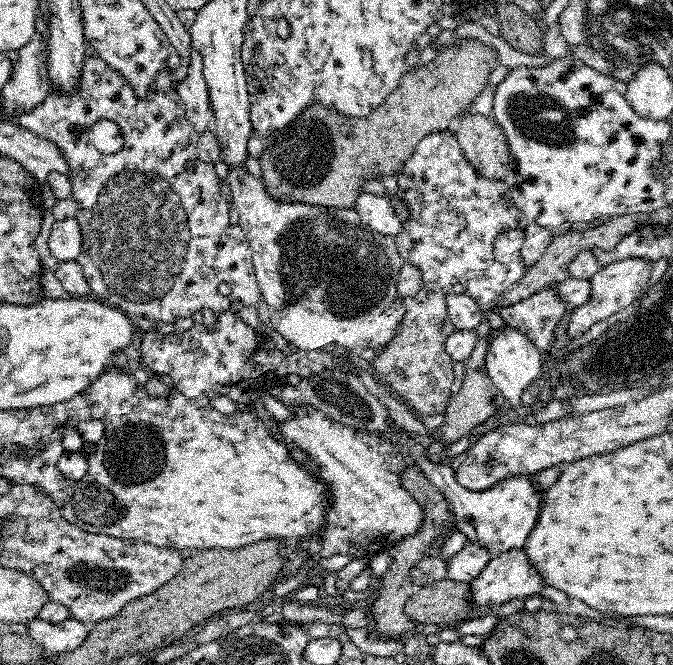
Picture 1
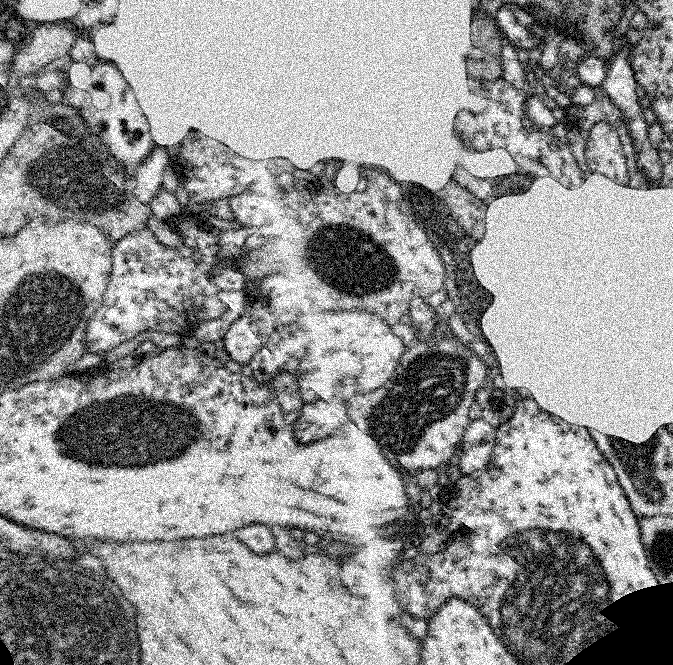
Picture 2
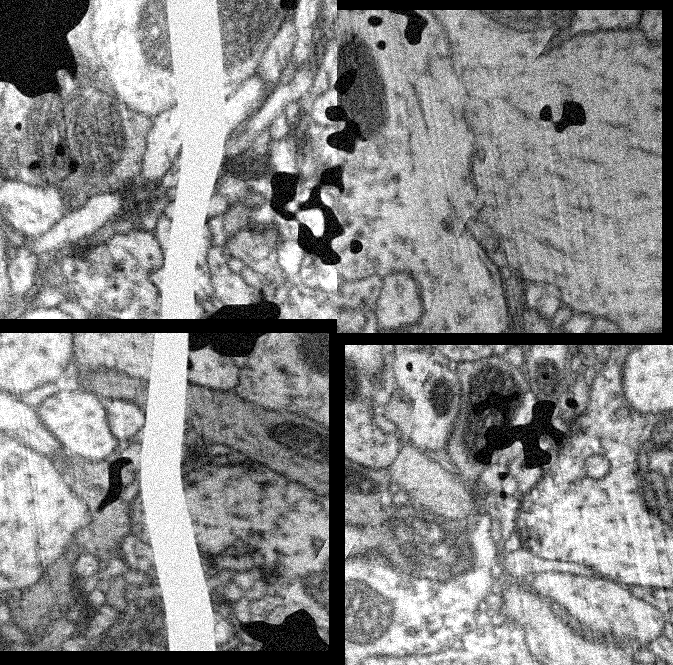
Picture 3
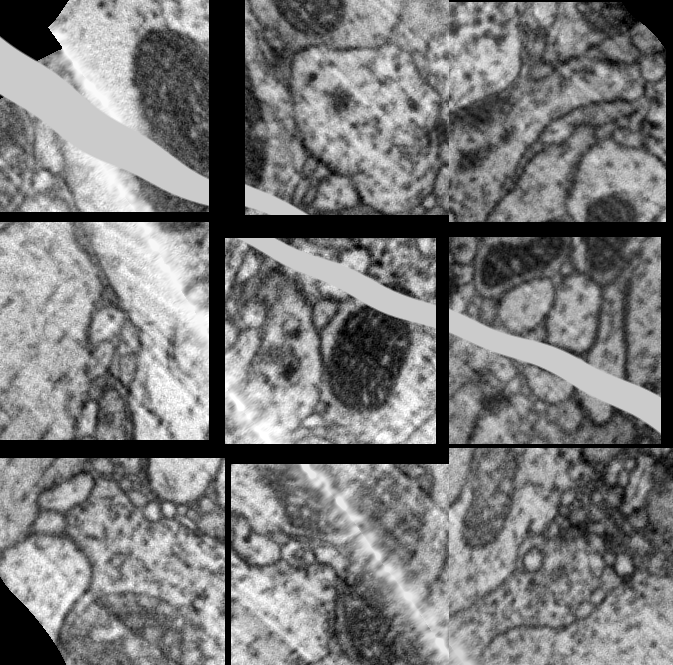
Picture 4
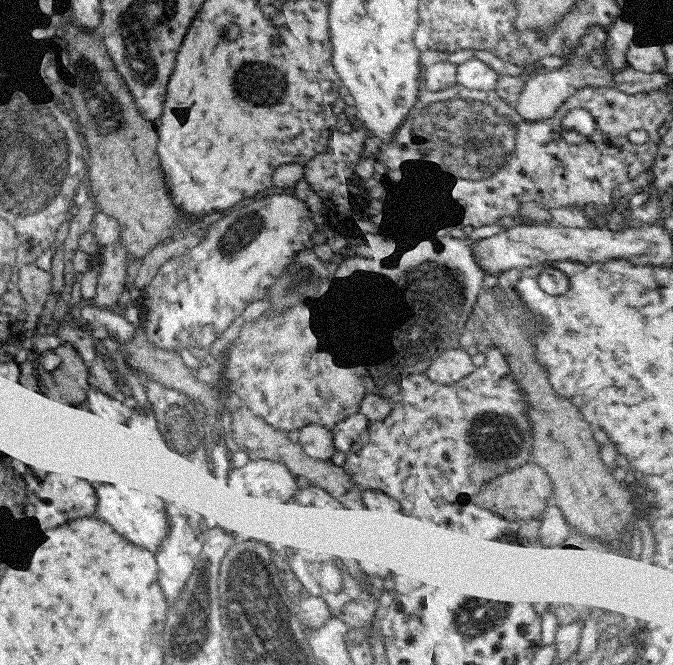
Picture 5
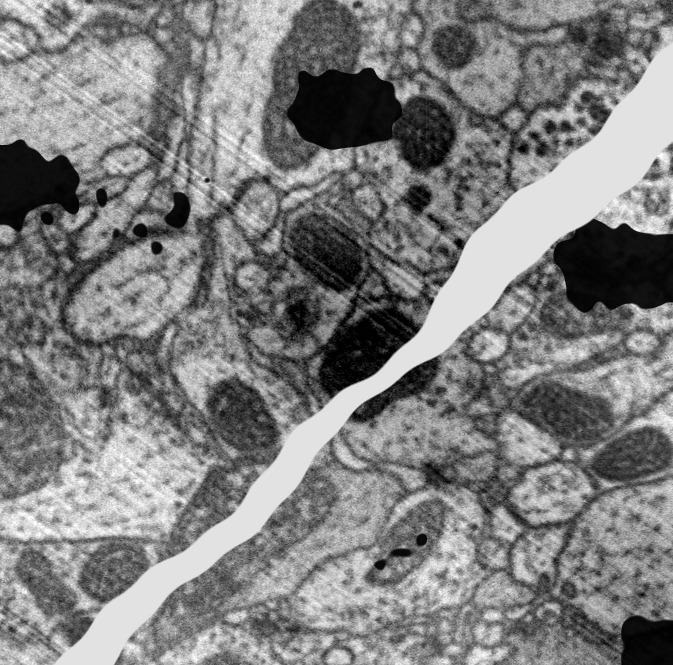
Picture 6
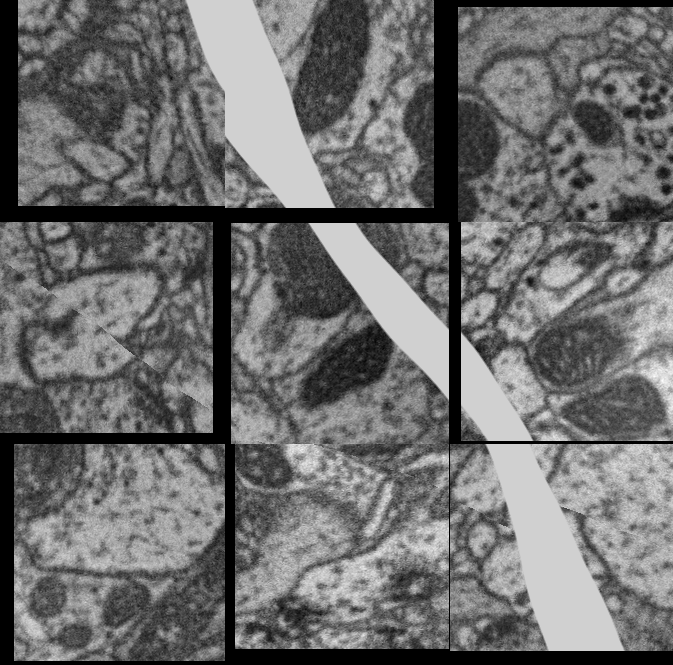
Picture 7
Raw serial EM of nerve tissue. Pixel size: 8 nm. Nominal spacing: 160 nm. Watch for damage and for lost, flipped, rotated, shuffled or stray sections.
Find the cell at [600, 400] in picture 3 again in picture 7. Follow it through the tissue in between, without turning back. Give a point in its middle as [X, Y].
[118, 481]

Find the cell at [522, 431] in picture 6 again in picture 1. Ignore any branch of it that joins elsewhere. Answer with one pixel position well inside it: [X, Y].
[514, 364]

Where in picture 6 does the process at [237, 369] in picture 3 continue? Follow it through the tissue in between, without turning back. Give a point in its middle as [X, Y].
[580, 408]

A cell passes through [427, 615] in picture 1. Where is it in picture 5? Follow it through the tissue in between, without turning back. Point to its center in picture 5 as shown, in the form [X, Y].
[67, 386]

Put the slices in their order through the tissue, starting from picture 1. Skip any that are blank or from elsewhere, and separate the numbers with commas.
1, 5, 7, 6, 4, 2, 3

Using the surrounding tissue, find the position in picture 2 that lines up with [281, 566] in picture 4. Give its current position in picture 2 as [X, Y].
[489, 427]

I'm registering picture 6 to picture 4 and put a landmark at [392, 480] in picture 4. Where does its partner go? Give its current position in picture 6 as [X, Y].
[320, 481]

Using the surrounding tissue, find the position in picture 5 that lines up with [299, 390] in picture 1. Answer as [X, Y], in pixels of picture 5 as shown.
[300, 244]

